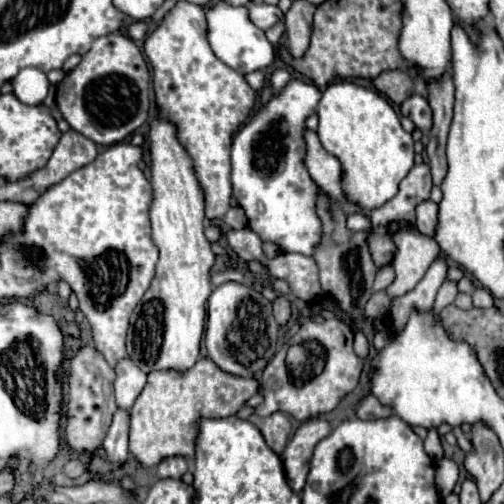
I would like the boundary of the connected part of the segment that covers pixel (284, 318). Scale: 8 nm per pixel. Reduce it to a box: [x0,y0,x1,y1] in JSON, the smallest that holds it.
[274,296,290,326]

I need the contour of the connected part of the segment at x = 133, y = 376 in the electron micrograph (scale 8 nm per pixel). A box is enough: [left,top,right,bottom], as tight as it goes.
[114,358,146,410]

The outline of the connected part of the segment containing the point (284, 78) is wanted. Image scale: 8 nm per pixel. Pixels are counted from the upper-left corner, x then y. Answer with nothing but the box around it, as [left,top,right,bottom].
[270,69,291,94]

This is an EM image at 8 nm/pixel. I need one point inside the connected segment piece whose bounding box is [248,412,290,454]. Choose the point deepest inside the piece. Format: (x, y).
(275, 428)

